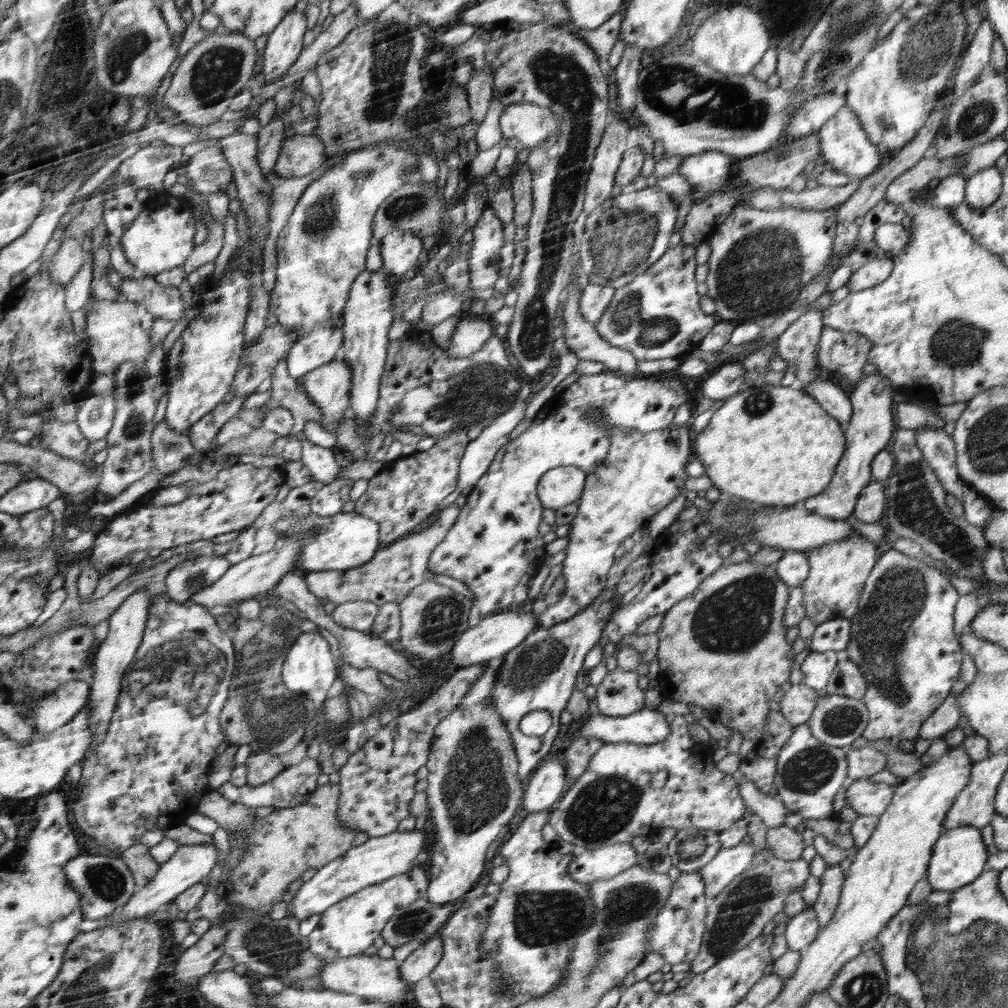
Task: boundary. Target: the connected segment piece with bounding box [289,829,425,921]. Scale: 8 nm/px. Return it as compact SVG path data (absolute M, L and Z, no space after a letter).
M424 829L411 831L394 831L390 834L369 838L358 847L352 847L346 854L338 859L320 867L312 878L298 884L290 901L290 914L296 920L304 920L312 915L320 915L327 908L342 902L344 899L362 891L383 880L396 875L403 875L406 871L412 871L412 866L420 854L420 848L424 844Z

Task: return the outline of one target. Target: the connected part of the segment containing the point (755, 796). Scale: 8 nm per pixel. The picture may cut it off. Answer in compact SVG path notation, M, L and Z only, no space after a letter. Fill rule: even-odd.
M742 778L738 784L747 808L752 808L752 812L762 818L767 827L778 827L784 824L789 810L778 796L762 793L751 780L746 778Z

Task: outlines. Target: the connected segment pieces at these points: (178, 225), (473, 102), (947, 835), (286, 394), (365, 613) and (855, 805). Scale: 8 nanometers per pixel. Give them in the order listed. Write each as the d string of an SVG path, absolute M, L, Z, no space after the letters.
M176 206L145 208L142 215L125 232L122 243L128 259L136 265L137 278L155 277L157 274L183 267L196 250L198 220L194 210L176 210Z
M483 71L472 75L470 81L465 85L470 93L471 123L476 126L480 126L480 123L484 121L493 100L492 84L493 79L489 71Z
M967 826L944 830L931 856L926 874L928 883L932 885L932 890L955 891L978 879L984 872L986 860L988 860L988 852L986 852L986 844L982 842L979 828Z
M282 357L276 363L270 378L272 378L272 396L264 406L268 410L278 407L290 410L294 418L294 425L291 429L292 434L303 430L306 421L318 421L318 423L322 424L324 416L322 416L320 408L313 404L313 401L304 390L298 390L296 379L288 375L286 357Z
M355 600L337 604L330 618L344 629L346 627L369 632L378 614L378 605L374 602Z
M869 778L850 780L846 792L847 808L855 816L880 816L894 799L895 788L885 782L870 782Z

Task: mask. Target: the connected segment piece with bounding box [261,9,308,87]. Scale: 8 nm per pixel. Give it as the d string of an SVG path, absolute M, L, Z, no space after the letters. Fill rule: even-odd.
M293 9L292 12L288 12L288 16L284 16L284 20L275 28L275 31L268 35L268 44L264 48L264 61L262 62L261 72L264 87L279 82L299 61L299 57L305 50L302 38L306 35L307 28L307 14Z

